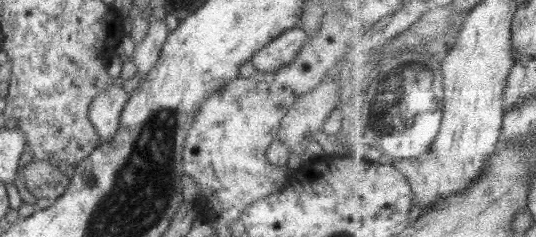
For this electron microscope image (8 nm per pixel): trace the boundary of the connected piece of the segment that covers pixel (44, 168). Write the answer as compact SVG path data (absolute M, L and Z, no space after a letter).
M32 159L22 169L17 167L17 177L20 177L26 191L36 200L44 197L48 201L54 201L69 184L69 179L56 166L43 159Z

